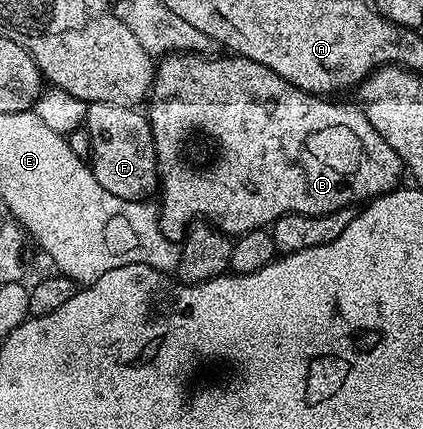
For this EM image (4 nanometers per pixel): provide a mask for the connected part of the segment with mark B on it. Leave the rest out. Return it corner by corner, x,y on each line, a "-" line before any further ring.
170,54
156,65
151,89
151,99
148,101
147,115
149,125
153,131
155,142
155,154
157,155
157,170
159,173
159,219
161,229
167,238
175,241
185,239
185,233
189,231
194,222
204,218
212,227
236,238
242,232
250,232
256,228
265,228
272,225
280,216
295,214
327,214
338,212
340,208
361,206
381,195
382,192
391,192
402,183
403,165
399,154
387,146
387,142
371,126
371,122
365,117
364,111
356,103
332,104
332,99
322,98
320,95
305,92
302,88
296,88
291,82
287,82
275,70
263,66
254,60
248,60
245,56
236,54
223,54
218,60
211,59
208,55

